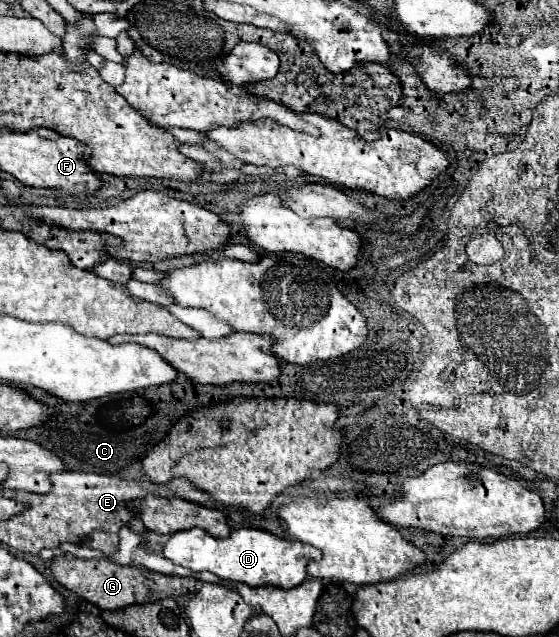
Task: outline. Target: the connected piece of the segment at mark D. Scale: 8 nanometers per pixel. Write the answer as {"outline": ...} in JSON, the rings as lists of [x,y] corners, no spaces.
{"outline":[[[253,527],[235,529],[225,539],[215,539],[203,529],[187,529],[169,537],[167,547],[163,549],[163,557],[191,571],[211,571],[221,579],[247,583],[249,587],[275,585],[281,589],[291,589],[307,575],[303,573],[307,563],[321,559],[321,551],[301,541],[287,541]]]}

